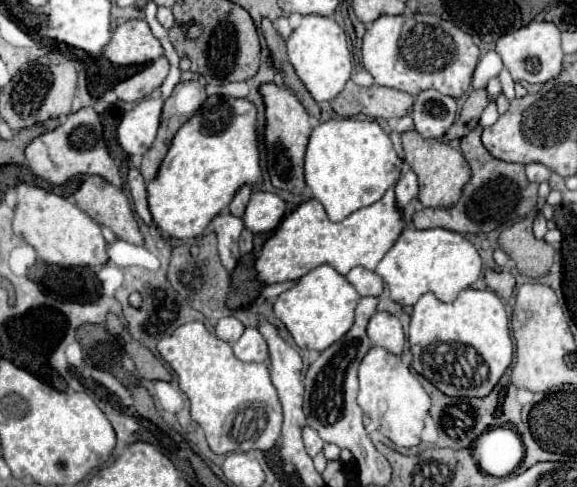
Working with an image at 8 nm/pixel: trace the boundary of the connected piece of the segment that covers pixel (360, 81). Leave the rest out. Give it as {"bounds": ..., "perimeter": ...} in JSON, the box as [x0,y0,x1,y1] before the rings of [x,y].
{"bounds":[349,51,377,87],"perimeter":[[[363,51],[361,59],[352,59],[353,71],[349,81],[352,81],[355,86],[358,87],[371,87],[372,85],[377,85],[373,75],[363,67]]]}

